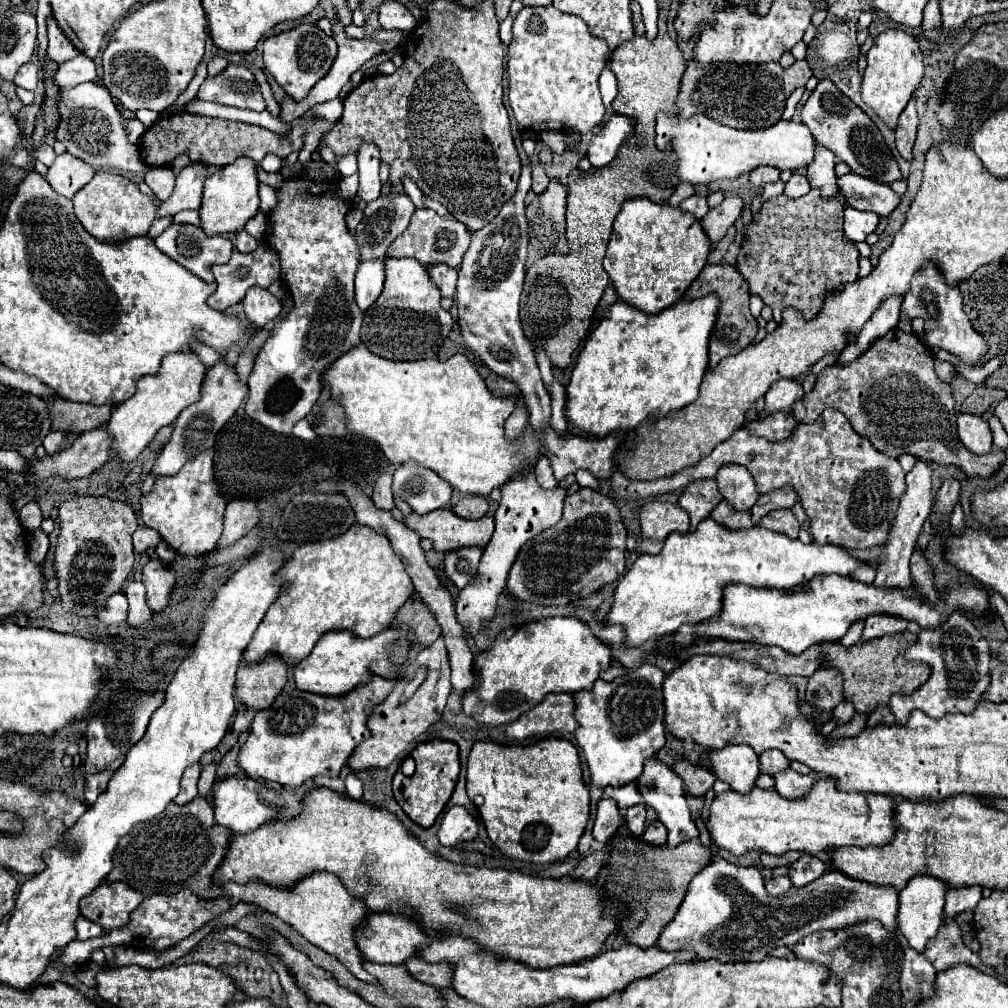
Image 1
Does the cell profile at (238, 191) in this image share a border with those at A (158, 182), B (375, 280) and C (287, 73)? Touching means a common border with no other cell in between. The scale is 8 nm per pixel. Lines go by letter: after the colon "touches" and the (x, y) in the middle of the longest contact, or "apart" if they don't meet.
A: apart
B: apart
C: apart

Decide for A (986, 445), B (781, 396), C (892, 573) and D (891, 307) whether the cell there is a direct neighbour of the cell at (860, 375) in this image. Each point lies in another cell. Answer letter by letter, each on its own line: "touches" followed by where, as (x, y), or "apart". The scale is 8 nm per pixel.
A: touches (964, 444)
B: touches (796, 400)
C: touches (924, 459)
D: touches (867, 347)

